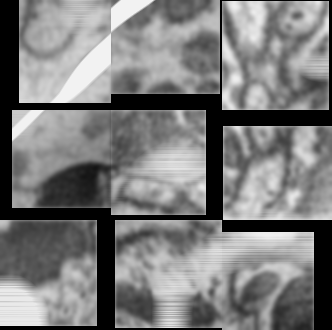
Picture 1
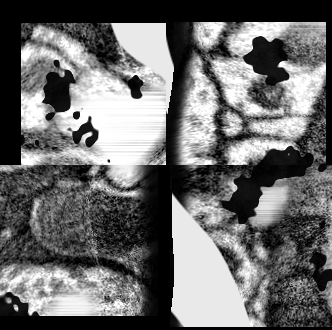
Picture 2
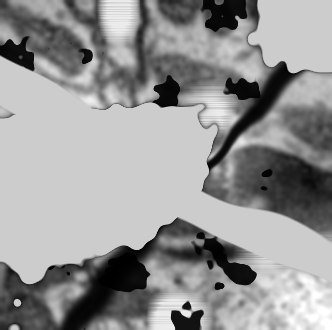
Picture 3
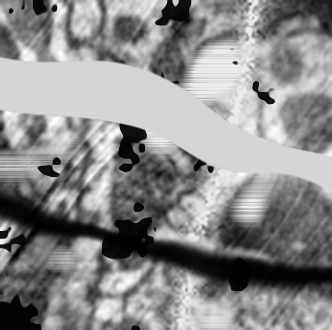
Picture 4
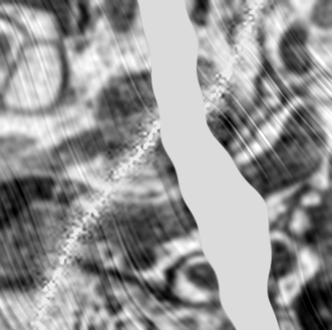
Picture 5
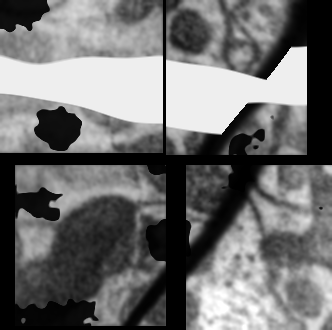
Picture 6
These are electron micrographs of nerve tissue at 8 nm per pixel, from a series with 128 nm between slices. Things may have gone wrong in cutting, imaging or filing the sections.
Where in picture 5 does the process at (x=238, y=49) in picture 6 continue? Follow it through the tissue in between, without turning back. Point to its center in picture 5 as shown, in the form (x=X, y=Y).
(x=271, y=92)

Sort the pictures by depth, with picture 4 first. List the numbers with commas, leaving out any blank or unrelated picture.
4, 2, 5, 3, 1, 6

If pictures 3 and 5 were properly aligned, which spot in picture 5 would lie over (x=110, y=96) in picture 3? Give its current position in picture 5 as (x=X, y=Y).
(x=272, y=80)

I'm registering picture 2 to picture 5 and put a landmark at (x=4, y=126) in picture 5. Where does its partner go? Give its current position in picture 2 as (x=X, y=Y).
(x=46, y=144)

